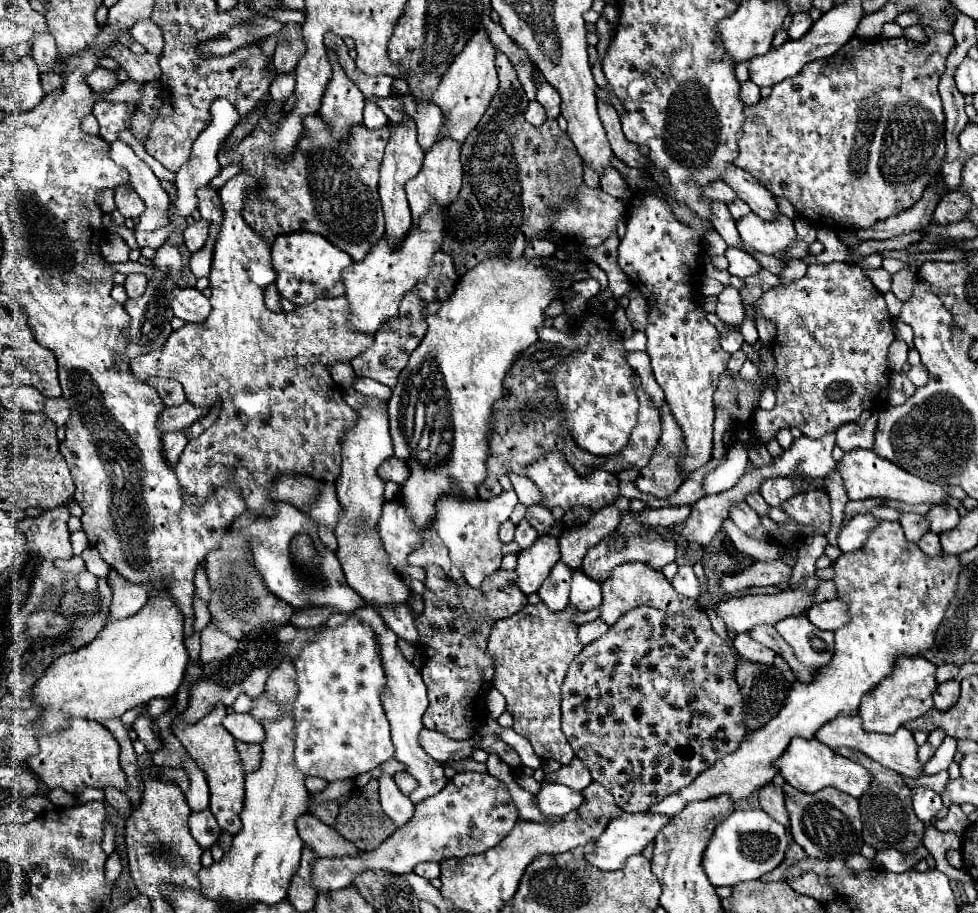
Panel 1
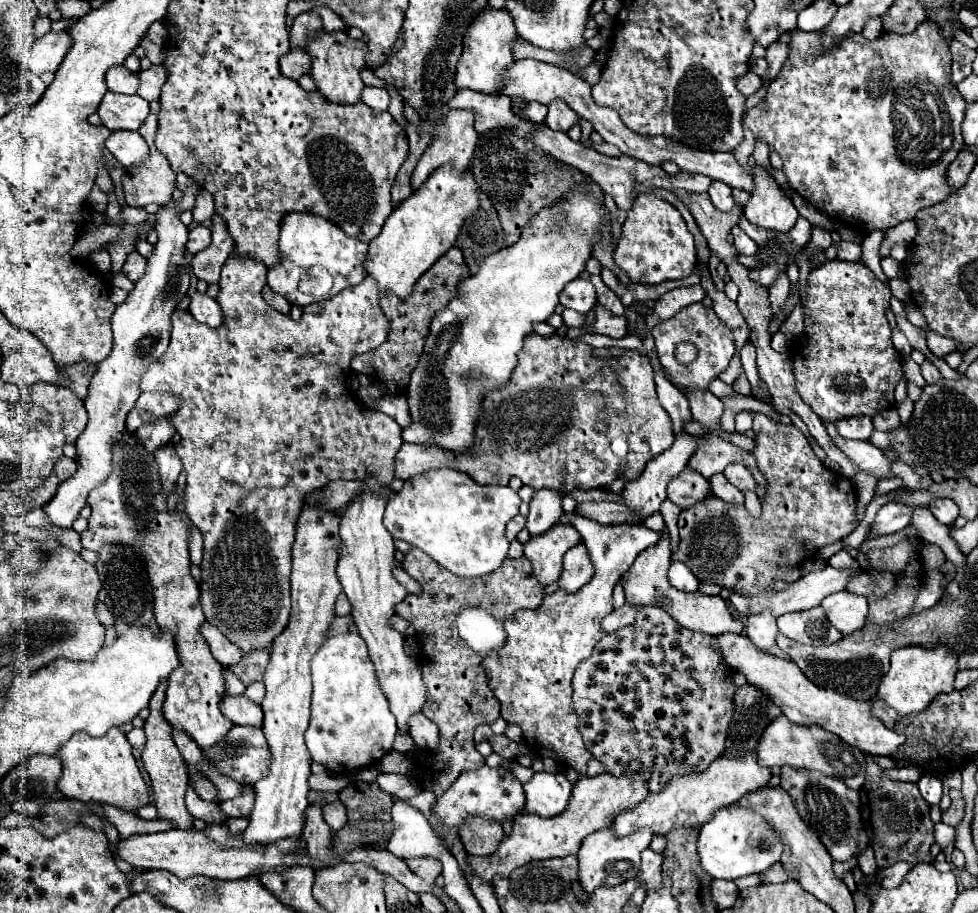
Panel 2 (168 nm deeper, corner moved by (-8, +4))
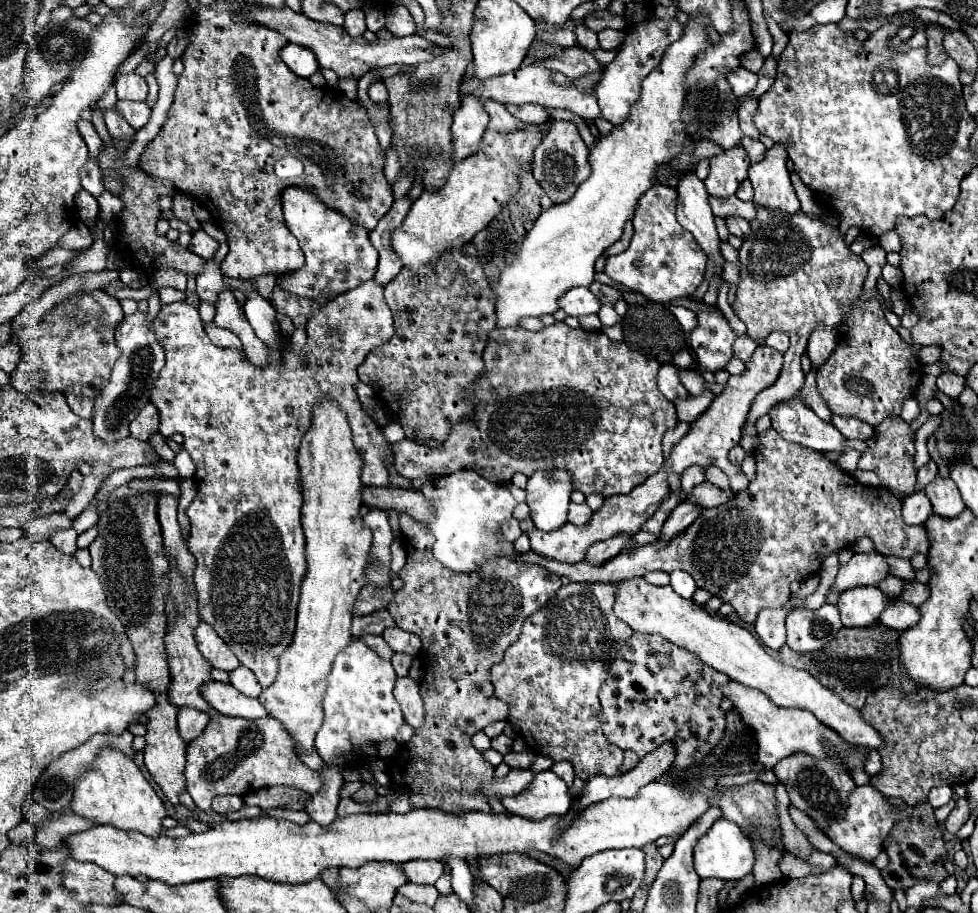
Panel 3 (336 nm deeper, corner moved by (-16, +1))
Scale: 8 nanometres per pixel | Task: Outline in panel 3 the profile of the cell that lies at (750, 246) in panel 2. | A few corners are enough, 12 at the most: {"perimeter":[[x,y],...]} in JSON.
{"perimeter":[[728,217],[728,231],[740,239],[748,237],[750,223],[742,217]]}

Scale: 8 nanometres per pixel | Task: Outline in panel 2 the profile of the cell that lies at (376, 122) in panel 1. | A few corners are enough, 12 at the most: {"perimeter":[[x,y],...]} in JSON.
{"perimeter":[[366,86],[360,100],[378,112],[388,110],[388,90]]}

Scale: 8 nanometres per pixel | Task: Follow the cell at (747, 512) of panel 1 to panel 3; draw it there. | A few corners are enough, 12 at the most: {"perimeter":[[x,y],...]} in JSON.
{"perimeter":[[716,467],[706,469],[706,479],[724,491],[730,489],[730,481]]}

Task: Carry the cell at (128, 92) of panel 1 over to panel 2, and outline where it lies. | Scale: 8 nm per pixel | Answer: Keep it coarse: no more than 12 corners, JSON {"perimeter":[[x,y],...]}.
{"perimeter":[[150,66],[140,72],[138,96],[158,100],[168,70]]}

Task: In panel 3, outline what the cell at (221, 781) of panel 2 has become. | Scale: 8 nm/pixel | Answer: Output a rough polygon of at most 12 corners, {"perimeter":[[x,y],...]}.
{"perimeter":[[180,709],[178,731],[186,743],[200,737],[208,713]]}

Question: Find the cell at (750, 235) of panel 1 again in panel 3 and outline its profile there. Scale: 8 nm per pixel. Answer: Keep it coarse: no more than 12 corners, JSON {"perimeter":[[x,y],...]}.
{"perimeter":[[774,145],[748,179],[754,203],[792,215],[800,201],[790,183],[786,147]]}

